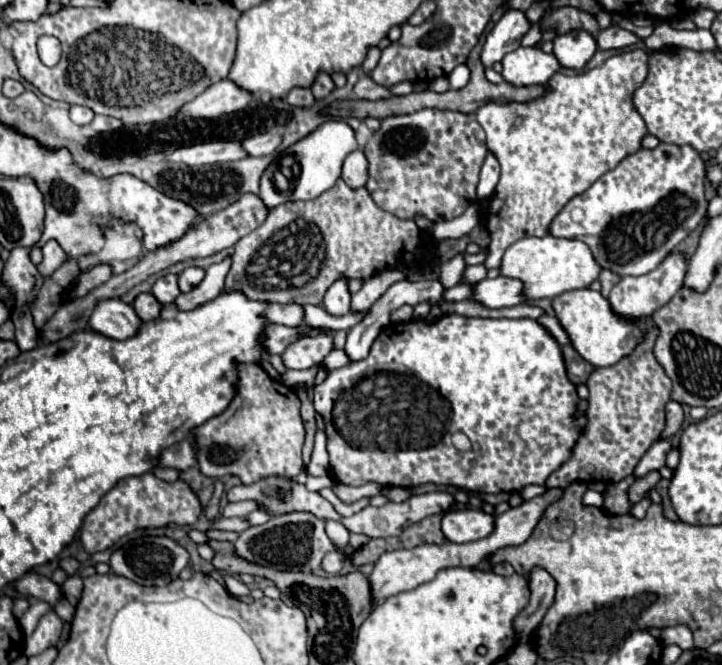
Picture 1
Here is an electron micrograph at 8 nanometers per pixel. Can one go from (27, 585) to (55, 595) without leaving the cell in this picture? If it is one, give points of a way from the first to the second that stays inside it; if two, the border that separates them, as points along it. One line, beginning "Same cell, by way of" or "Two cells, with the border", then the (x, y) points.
Same cell, by way of (41, 595)

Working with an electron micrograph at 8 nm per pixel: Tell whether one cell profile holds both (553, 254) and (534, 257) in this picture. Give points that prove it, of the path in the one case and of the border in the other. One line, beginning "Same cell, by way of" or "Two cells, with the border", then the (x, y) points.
Same cell, by way of (544, 258)

